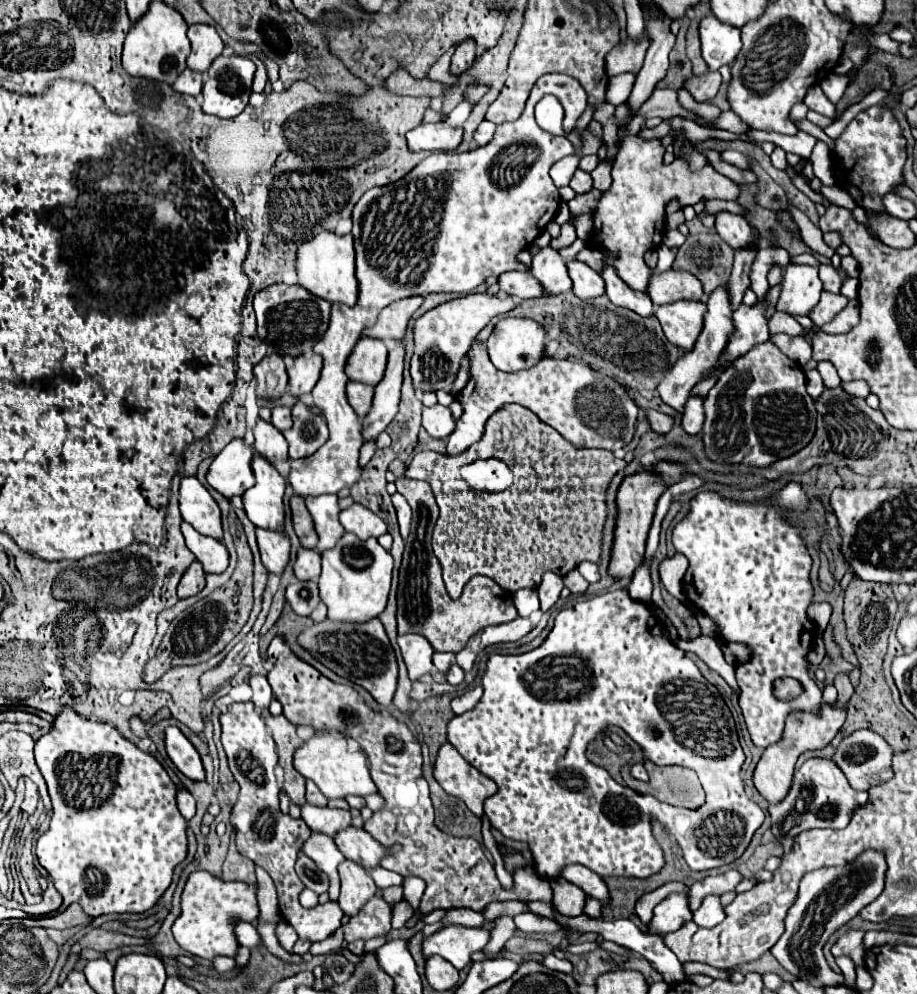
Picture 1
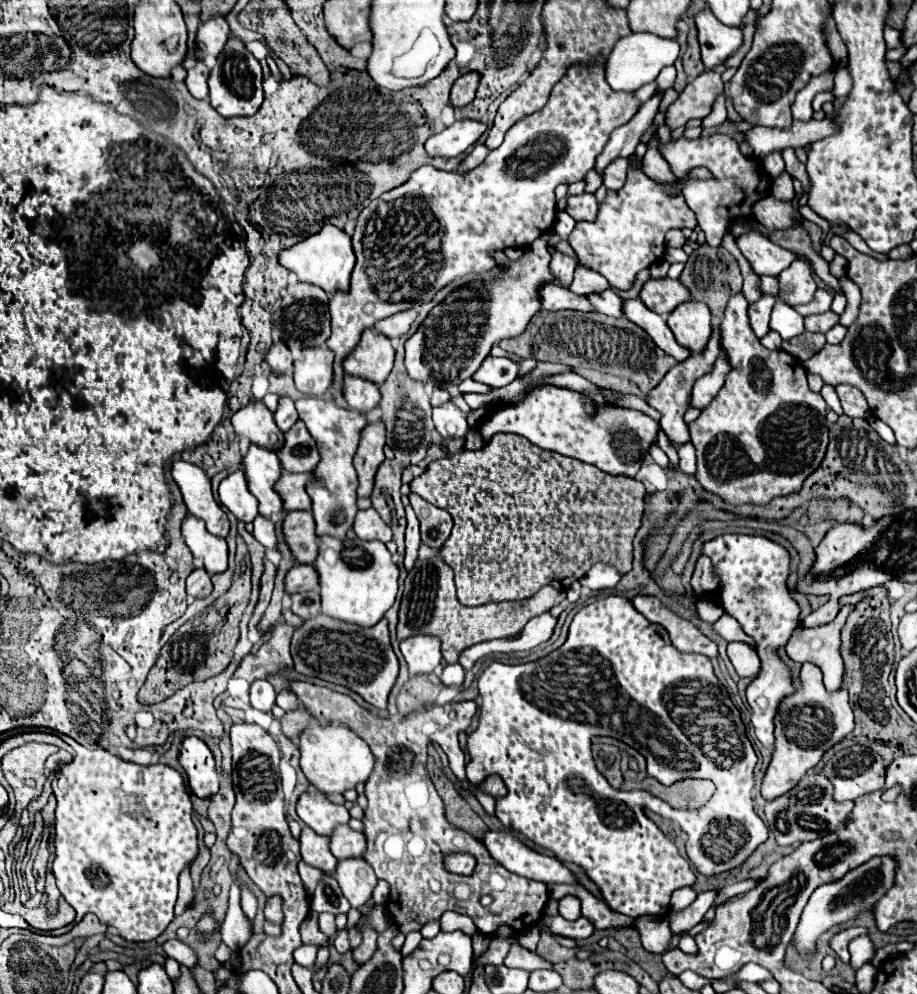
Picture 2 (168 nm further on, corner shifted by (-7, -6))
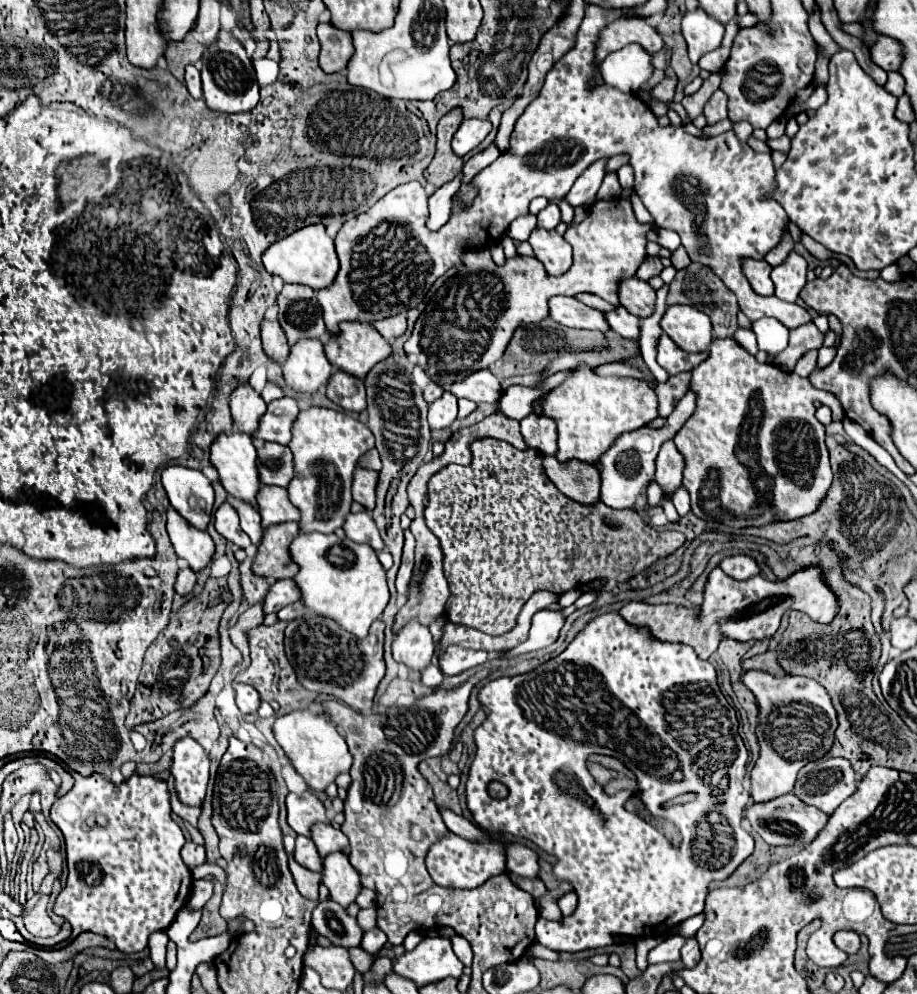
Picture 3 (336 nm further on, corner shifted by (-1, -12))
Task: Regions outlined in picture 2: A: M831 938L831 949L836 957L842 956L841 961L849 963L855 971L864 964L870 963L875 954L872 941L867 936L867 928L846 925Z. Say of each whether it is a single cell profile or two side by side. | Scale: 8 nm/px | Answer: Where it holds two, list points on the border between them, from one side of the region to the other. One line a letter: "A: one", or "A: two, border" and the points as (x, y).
A: two, border (866, 935), (857, 935), (848, 943), (849, 962)

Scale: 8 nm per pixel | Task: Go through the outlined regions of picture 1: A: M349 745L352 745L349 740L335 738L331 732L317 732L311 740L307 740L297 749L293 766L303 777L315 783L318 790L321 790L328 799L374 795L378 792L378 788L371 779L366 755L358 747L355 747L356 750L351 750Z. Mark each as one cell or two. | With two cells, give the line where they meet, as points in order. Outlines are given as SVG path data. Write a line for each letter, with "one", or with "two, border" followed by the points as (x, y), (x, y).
A: one

